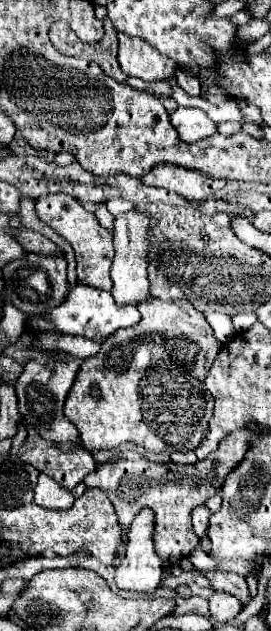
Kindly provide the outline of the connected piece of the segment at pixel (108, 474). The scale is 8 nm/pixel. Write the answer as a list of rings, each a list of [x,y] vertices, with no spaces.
[[[242,430],[240,434],[228,434],[222,438],[218,450],[204,460],[198,460],[196,464],[174,464],[174,462],[152,462],[138,452],[126,450],[118,458],[108,460],[104,464],[98,464],[98,468],[84,478],[86,488],[102,488],[118,514],[120,526],[128,530],[132,518],[140,508],[152,508],[156,512],[156,530],[154,530],[154,546],[156,554],[166,564],[176,564],[182,558],[188,558],[188,554],[196,548],[198,538],[192,530],[190,512],[206,504],[208,498],[216,496],[218,488],[222,488],[228,472],[244,458],[244,452],[248,448],[250,432]]]

